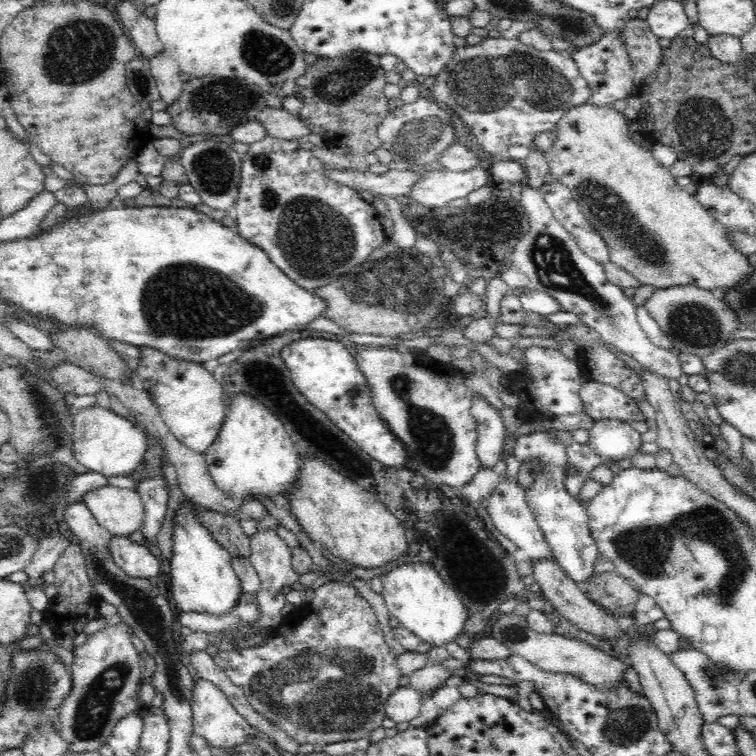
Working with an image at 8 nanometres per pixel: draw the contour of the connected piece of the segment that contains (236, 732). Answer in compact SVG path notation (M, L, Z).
M200 677L194 681L191 705L193 733L202 736L209 746L235 748L247 737L259 734L233 707L228 697L213 683Z

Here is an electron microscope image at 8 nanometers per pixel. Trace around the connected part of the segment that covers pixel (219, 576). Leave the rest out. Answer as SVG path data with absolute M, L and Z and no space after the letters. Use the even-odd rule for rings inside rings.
M185 498L184 506L182 505L174 516L173 551L166 562L168 587L174 595L176 606L182 612L222 617L237 606L238 598L243 594L241 580L233 569L230 553L200 524L195 506L194 502Z

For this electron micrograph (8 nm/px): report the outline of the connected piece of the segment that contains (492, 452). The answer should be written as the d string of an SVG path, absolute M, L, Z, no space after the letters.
M473 396L471 413L479 425L478 438L476 439L476 454L482 467L493 467L500 459L503 451L506 428L500 417L500 412L484 397Z

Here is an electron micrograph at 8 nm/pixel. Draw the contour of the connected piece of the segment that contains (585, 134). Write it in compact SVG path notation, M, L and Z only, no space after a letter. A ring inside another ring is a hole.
M588 102L568 110L566 115L562 117L562 121L554 128L557 134L553 146L545 152L549 174L554 177L554 181L562 183L572 191L574 200L580 203L584 216L594 227L594 230L598 231L598 234L604 239L606 245L608 245L610 261L632 274L642 284L654 286L655 289L694 285L712 293L717 293L717 295L720 292L726 292L726 290L736 290L746 278L750 278L754 274L753 264L748 261L745 254L742 254L732 245L731 239L729 238L729 231L725 226L722 226L722 224L710 216L710 213L702 207L695 195L682 190L678 186L676 177L670 173L670 170L656 162L652 150L645 150L634 144L632 138L629 136L628 129L629 124L627 124L627 118L624 114L614 110L612 107L598 107Z

